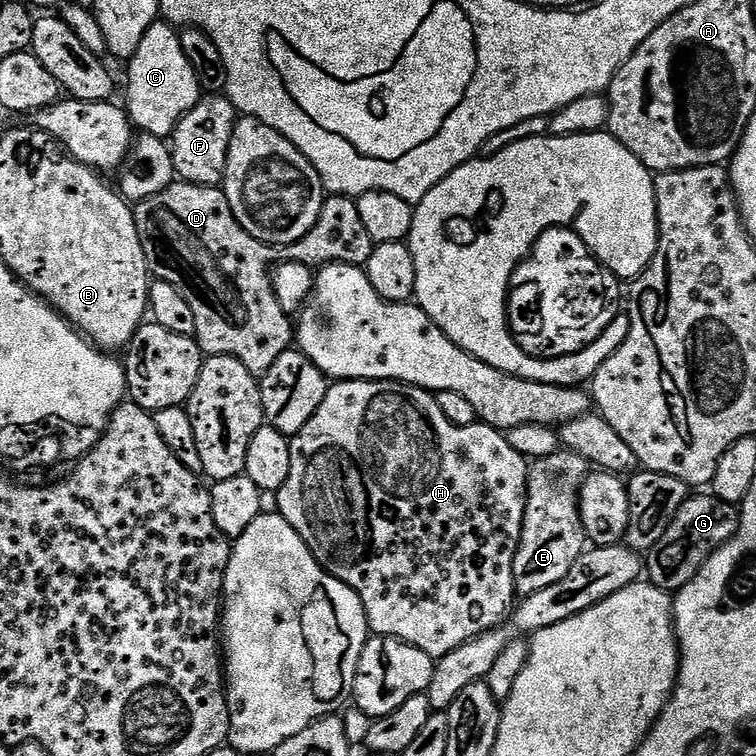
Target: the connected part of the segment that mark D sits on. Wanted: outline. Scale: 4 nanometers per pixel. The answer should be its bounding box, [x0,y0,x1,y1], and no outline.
[134,182,374,374]

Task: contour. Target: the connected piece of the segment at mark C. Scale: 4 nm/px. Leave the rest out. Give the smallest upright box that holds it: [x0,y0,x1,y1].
[126,22,202,138]

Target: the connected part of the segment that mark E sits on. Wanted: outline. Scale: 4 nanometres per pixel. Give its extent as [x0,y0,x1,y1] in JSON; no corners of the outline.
[512,450,590,598]

